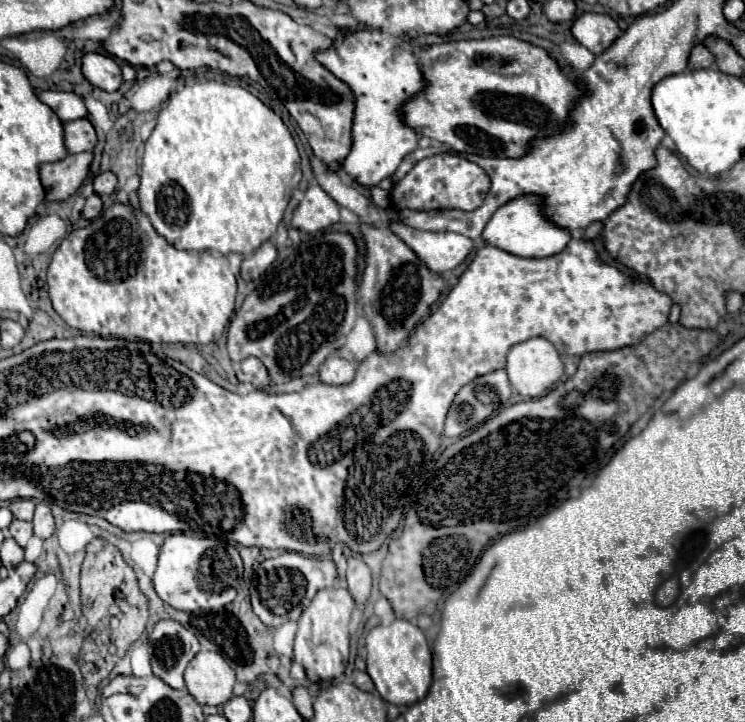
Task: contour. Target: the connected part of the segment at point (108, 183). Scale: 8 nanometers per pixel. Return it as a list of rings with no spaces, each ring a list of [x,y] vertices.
[[[101,172],[95,180],[93,180],[93,188],[99,196],[103,194],[113,194],[117,190],[117,176],[113,172]]]

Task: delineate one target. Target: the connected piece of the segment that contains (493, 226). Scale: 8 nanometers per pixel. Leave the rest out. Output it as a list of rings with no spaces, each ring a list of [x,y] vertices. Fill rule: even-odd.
[[[521,196],[521,198],[507,202],[493,214],[493,218],[489,220],[489,224],[483,230],[483,238],[491,246],[497,246],[497,248],[501,248],[509,254],[521,256],[521,258],[547,258],[547,256],[559,254],[571,240],[571,234],[543,218],[541,200],[537,196]]]

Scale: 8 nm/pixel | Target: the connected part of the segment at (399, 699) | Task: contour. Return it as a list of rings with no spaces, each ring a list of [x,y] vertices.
[[[395,620],[389,626],[375,626],[367,634],[367,674],[383,700],[395,706],[409,706],[425,698],[431,686],[431,650],[419,626],[409,620]]]

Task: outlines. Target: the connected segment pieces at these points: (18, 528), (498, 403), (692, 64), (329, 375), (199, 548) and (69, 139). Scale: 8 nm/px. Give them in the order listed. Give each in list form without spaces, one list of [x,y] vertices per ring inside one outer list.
[[[15,518],[15,520],[11,522],[11,526],[9,526],[9,534],[15,538],[15,542],[17,542],[19,546],[25,546],[27,540],[33,536],[33,524]]]
[[[495,370],[495,372],[489,372],[485,376],[479,376],[477,380],[465,384],[451,408],[449,408],[449,414],[447,414],[447,420],[445,420],[445,430],[443,430],[443,436],[449,436],[449,438],[457,438],[461,436],[463,432],[469,432],[473,428],[477,428],[481,422],[485,422],[495,410],[499,410],[511,396],[511,384],[509,384],[509,378],[507,378],[507,372],[505,370]]]
[[[697,44],[693,48],[693,52],[689,54],[689,70],[701,70],[701,68],[711,68],[715,62],[715,58],[711,56],[711,52],[703,46]]]
[[[329,356],[325,364],[321,366],[321,382],[325,384],[349,384],[353,380],[357,366],[345,358],[339,356]]]
[[[171,534],[161,546],[153,584],[159,598],[173,608],[179,610],[219,608],[235,600],[241,574],[243,574],[243,562],[235,546],[217,538]]]
[[[87,118],[73,120],[73,122],[63,122],[63,132],[65,132],[67,154],[93,150],[93,146],[97,144],[95,130],[93,130],[93,126]]]

